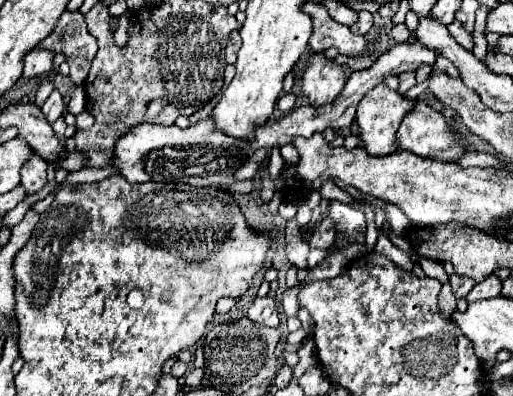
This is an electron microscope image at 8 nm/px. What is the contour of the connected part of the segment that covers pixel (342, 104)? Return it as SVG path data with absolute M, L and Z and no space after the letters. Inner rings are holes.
M419 43L395 45L393 49L383 53L369 69L351 73L347 87L343 89L343 95L339 95L339 103L335 103L335 107L327 107L327 111L315 111L309 105L295 107L291 113L285 113L279 119L269 119L267 123L257 125L253 139L237 139L223 131L217 131L211 119L199 121L187 129L179 129L177 125L163 127L163 125L139 123L115 141L109 167L117 169L129 183L147 183L147 181L179 183L181 181L195 187L207 187L207 185L233 185L243 179L253 179L261 171L261 165L271 155L273 147L291 143L295 135L309 137L315 131L323 131L327 127L347 129L355 119L359 101L369 89L383 83L387 75L415 71L421 63L433 65L435 57L437 57L435 51L427 51L427 47Z

